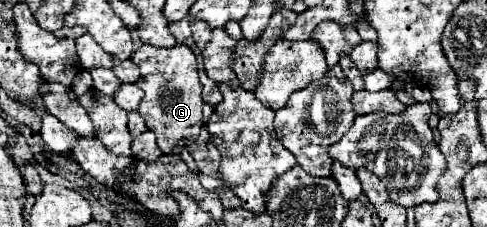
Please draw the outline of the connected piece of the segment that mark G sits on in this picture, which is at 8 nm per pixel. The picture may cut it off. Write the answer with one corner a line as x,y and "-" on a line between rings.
142,45
132,55
132,61
140,67
138,87
144,91
144,99
138,107
146,121
146,127
156,133
158,147
164,155
180,153
188,143
196,141
202,129
202,93
196,55
186,45
176,45
172,49
160,49
154,45

